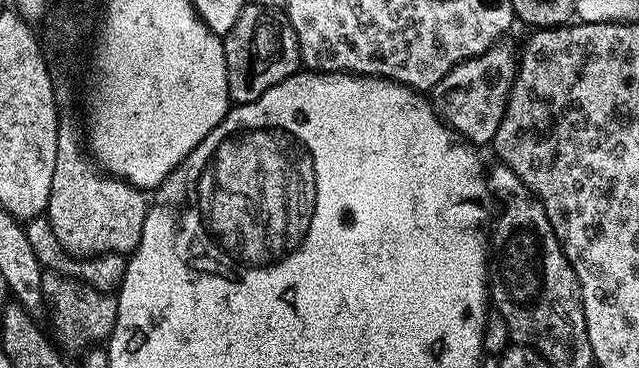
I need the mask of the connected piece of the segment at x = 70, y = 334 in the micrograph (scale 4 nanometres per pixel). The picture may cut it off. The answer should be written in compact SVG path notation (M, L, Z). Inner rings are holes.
M44 272L43 304L45 314L47 313L48 319L51 320L50 332L53 337L55 332L54 340L64 350L67 348L86 351L106 342L117 323L117 300L112 294L101 293L60 273Z

